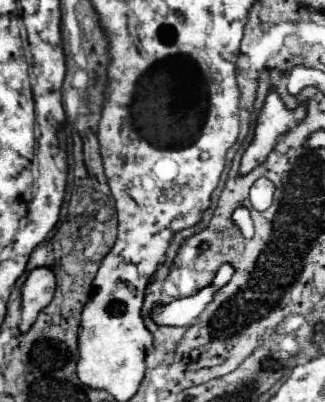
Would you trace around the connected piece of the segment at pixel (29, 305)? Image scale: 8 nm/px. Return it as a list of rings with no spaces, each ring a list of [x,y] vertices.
[[[48,266],[34,268],[24,286],[22,286],[22,316],[20,316],[20,332],[30,330],[36,314],[50,304],[56,290],[55,275]]]

